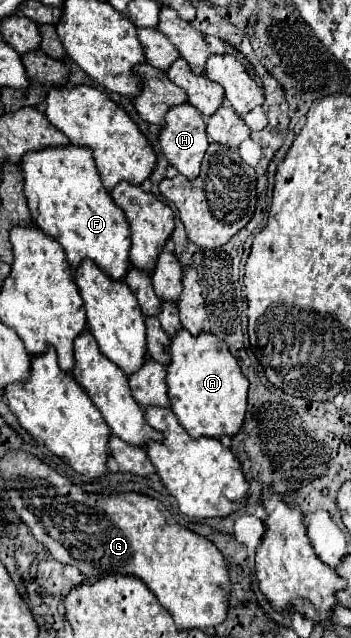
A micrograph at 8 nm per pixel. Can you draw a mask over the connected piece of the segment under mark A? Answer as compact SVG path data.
M179 330L177 336L171 340L171 358L173 362L167 366L167 388L169 388L169 398L171 398L171 410L175 412L179 424L187 430L191 438L221 438L229 436L233 438L239 434L245 412L247 412L247 390L249 390L249 380L243 376L237 360L229 352L227 344L219 340L213 334L201 332L197 338L193 338L187 330Z

